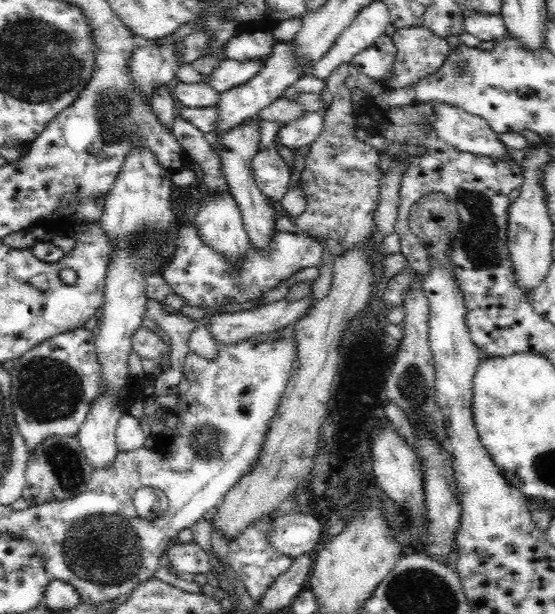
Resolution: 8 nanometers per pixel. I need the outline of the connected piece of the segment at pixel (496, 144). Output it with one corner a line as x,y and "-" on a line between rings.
432,101
432,127
448,146
460,152
492,158
511,158
503,143
483,118
454,104

